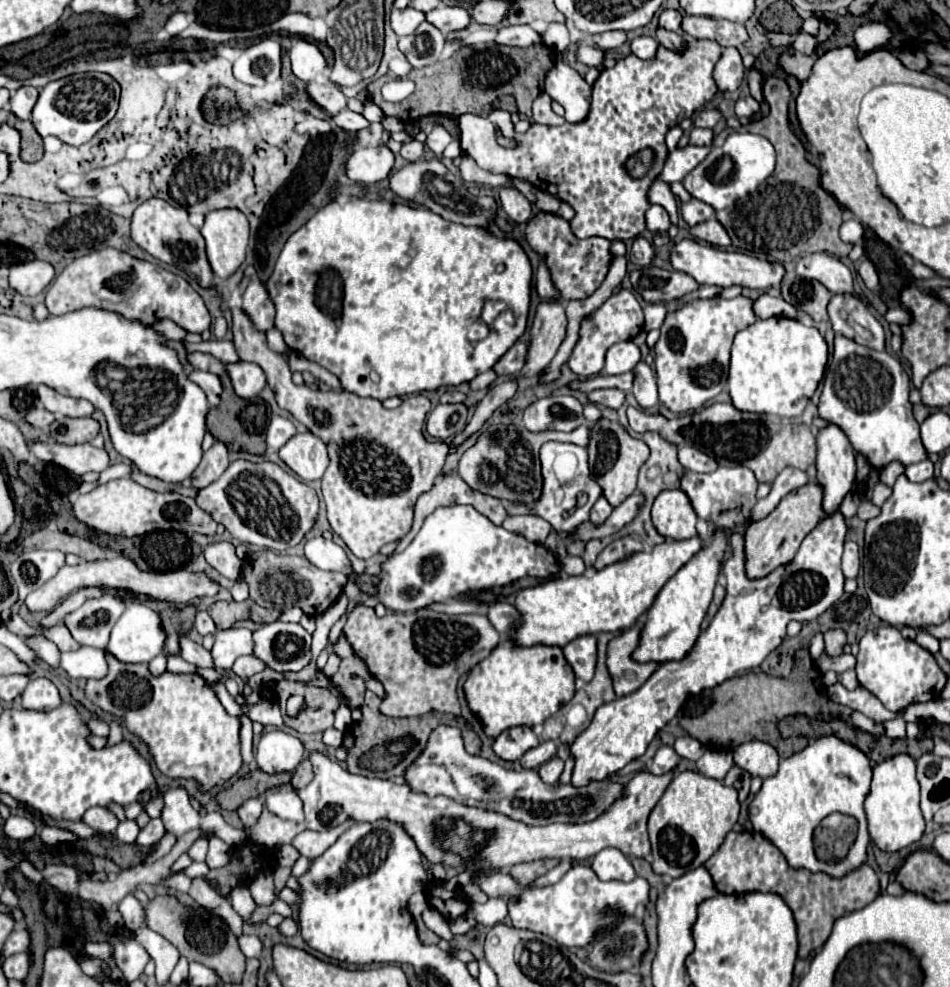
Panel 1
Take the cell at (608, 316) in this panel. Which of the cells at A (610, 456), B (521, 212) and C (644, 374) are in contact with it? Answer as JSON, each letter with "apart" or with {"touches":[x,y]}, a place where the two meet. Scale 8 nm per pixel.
{"A":"apart","B":"apart","C":"apart"}

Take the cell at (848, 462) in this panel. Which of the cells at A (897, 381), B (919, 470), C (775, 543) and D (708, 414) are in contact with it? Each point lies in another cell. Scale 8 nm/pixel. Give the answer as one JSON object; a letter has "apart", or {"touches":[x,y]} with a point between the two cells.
{"A":{"touches":[844,433]},"B":"apart","C":{"touches":[822,496]},"D":{"touches":[816,451]}}

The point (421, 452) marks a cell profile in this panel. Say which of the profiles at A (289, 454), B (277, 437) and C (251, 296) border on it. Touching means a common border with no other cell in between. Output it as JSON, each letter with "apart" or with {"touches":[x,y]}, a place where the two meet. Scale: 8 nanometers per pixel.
{"A":{"touches":[326,450]},"B":{"touches":[291,418]},"C":{"touches":[250,320]}}

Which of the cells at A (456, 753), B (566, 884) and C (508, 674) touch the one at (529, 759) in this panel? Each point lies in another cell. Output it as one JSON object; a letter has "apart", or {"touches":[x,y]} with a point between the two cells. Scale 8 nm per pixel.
{"A":{"touches":[527,769]},"B":"apart","C":{"touches":[527,751]}}

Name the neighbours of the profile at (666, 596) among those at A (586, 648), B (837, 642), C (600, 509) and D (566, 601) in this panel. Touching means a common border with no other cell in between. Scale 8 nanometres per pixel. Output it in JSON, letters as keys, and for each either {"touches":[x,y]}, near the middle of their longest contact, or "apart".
{"A":"apart","B":"apart","C":"apart","D":{"touches":[671,577]}}

